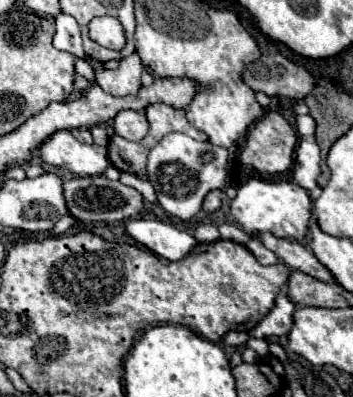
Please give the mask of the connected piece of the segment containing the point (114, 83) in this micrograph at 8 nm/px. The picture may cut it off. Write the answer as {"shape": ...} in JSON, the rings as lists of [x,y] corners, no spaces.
{"shape":[[[132,53],[120,61],[118,69],[96,73],[96,83],[110,95],[134,95],[142,87],[142,71],[144,67],[138,53]]]}

